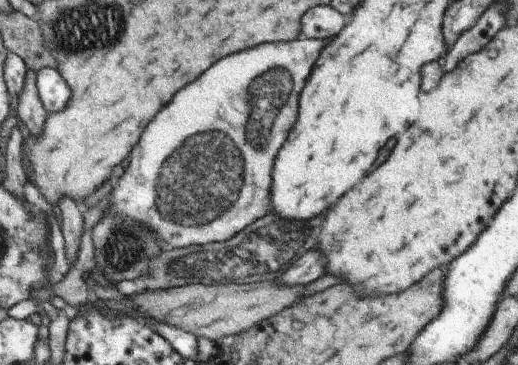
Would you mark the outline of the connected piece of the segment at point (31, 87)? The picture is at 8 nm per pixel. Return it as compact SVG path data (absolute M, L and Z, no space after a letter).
M32 70L26 72L24 90L22 90L17 104L17 114L18 118L24 122L30 131L30 134L40 134L47 112L40 100L40 96L38 96L36 73L32 72Z

